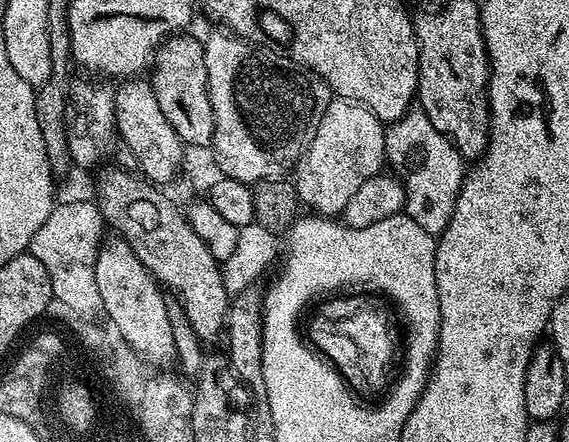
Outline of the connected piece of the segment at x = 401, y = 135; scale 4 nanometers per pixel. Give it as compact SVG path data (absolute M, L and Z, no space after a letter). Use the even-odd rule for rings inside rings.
M415 107L386 130L385 161L395 168L392 169L394 176L399 178L405 190L407 216L412 217L426 233L442 233L463 186L465 161L459 156L459 150L445 134L433 127L433 123L429 123L422 109Z

